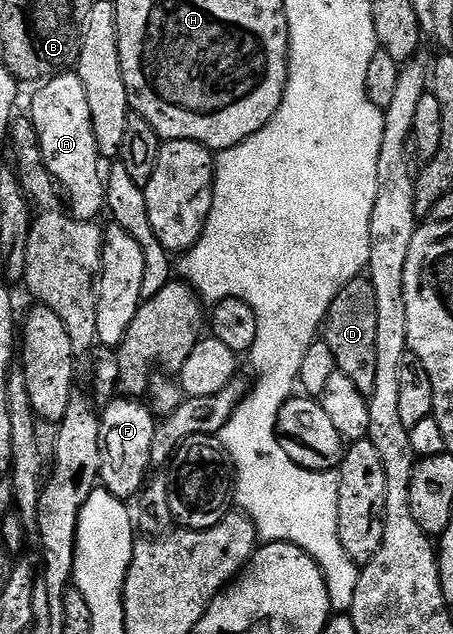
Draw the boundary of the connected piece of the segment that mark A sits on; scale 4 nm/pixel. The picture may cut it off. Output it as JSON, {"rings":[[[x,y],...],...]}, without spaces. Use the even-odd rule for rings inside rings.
{"rings":[[[71,71],[41,82],[37,89],[38,94],[30,101],[28,116],[38,132],[44,163],[64,193],[66,188],[70,216],[76,221],[97,222],[106,209],[106,183],[104,169],[98,166],[100,154],[92,131],[92,111],[88,111],[84,83],[80,83],[77,72]]]}

